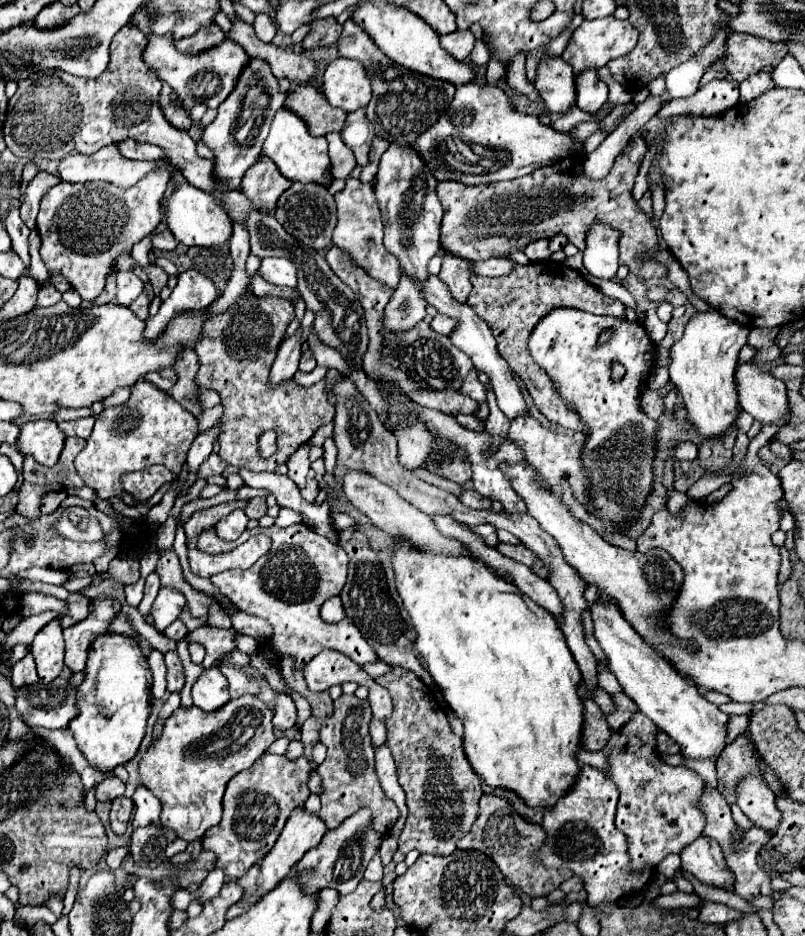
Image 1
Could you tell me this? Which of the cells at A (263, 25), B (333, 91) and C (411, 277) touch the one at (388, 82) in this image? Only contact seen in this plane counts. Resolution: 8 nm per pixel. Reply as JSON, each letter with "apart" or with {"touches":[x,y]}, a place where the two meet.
{"A":"apart","B":{"touches":[364,70]},"C":{"touches":[400,143]}}

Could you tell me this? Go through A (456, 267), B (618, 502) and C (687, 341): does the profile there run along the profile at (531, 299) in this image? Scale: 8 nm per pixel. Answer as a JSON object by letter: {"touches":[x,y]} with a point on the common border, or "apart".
{"A":{"touches":[471,288]},"B":{"touches":[544,371]},"C":"apart"}

